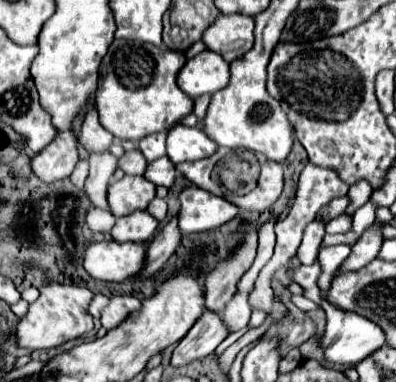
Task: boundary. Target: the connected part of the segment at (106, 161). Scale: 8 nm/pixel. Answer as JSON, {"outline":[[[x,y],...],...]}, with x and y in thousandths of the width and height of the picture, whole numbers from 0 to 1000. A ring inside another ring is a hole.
{"outline":[[[275,393],[260,398],[225,398],[225,466],[215,476],[215,503],[235,524],[245,545],[270,550],[270,492],[280,476],[280,461],[295,440],[295,408],[285,408]]]}

